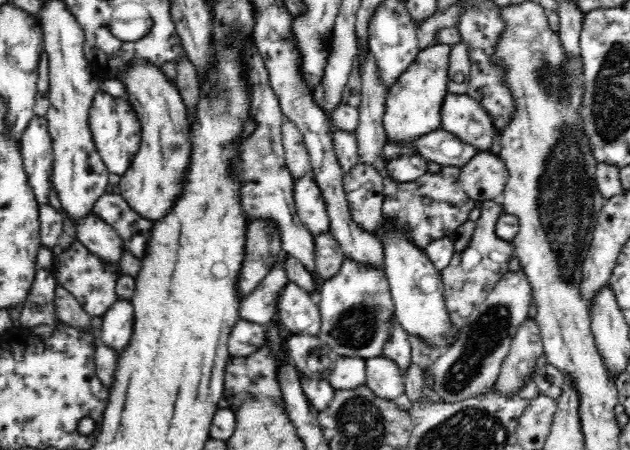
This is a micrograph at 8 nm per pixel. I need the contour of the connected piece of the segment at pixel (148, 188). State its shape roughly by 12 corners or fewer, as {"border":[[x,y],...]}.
{"border":[[159,66],[122,77],[142,140],[122,199],[165,219],[191,163],[187,108]]}

